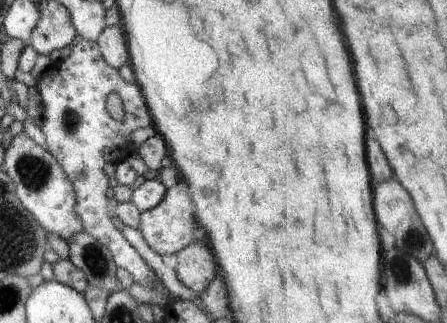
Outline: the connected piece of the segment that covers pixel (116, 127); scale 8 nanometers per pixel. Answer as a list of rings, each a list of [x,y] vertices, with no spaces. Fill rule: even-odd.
[[[81,40],[76,42],[72,46],[70,55],[65,60],[54,63],[49,68],[48,73],[44,74],[43,78],[40,78],[36,82],[36,89],[40,94],[40,102],[42,103],[42,126],[40,130],[43,132],[46,138],[45,150],[56,158],[58,164],[68,181],[72,184],[76,196],[76,214],[80,216],[80,222],[84,226],[84,233],[96,238],[99,242],[102,242],[108,251],[111,253],[114,265],[116,267],[122,267],[132,278],[134,283],[137,283],[143,287],[151,289],[163,289],[162,282],[158,279],[158,276],[152,271],[152,268],[146,264],[146,262],[140,257],[138,252],[132,248],[131,244],[127,242],[123,234],[114,226],[111,218],[111,209],[108,205],[108,198],[110,198],[110,189],[112,183],[108,176],[104,174],[104,166],[108,163],[116,164],[125,159],[133,152],[132,140],[130,140],[130,134],[134,130],[148,128],[153,126],[152,118],[148,108],[146,108],[146,102],[144,102],[143,95],[141,94],[139,87],[132,82],[125,82],[118,72],[114,68],[111,68],[102,58],[97,42],[90,42]],[[116,93],[122,99],[125,109],[124,122],[117,122],[110,116],[106,109],[106,102],[108,95]]]

